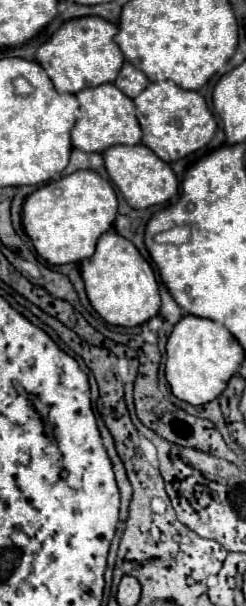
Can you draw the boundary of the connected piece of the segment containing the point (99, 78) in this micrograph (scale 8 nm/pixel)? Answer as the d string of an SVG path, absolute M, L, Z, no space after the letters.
M83 16L63 22L63 26L37 50L37 62L45 68L55 88L61 94L77 94L83 88L99 86L105 82L115 82L121 66L123 54L115 44L113 36L119 28L99 16Z

